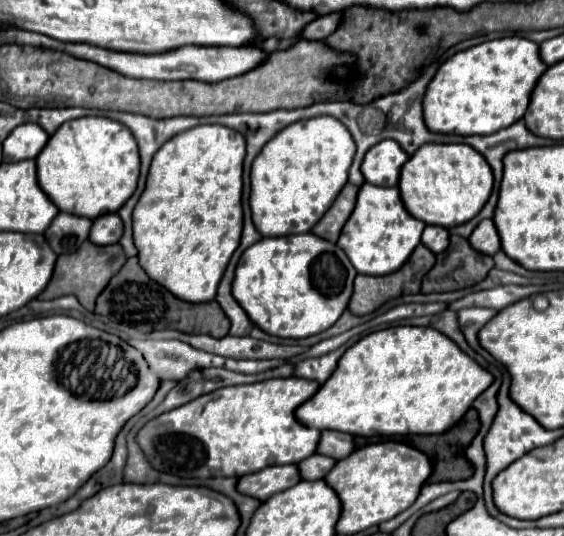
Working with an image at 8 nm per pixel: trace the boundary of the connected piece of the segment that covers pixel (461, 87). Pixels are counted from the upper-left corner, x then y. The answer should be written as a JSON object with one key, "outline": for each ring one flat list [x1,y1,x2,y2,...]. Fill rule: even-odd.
{"outline":[[507,36,489,40,449,58,431,80,427,98,423,100,423,114,433,132,443,134,491,134,503,126,511,126,523,118,537,80,547,70,539,58,539,44]]}

